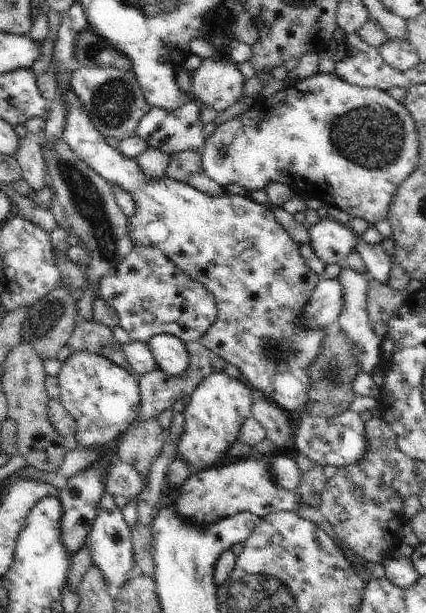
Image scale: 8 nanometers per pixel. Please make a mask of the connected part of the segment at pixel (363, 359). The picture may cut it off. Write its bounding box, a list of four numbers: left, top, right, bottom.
[337,263,384,372]

